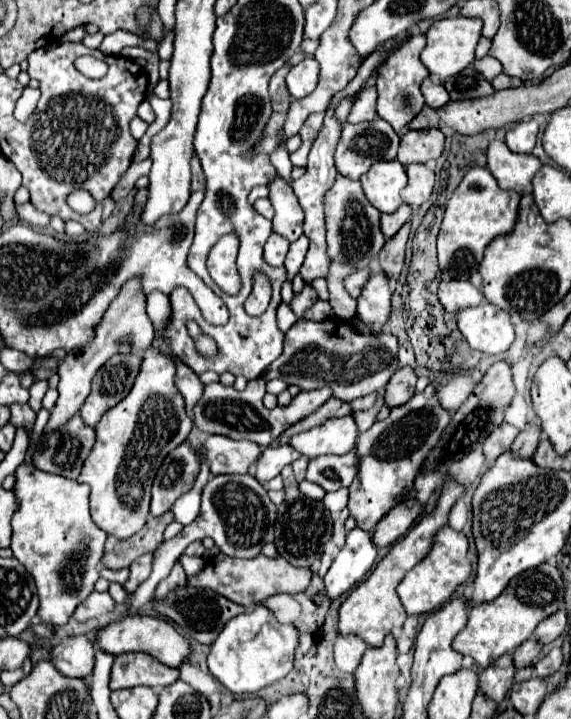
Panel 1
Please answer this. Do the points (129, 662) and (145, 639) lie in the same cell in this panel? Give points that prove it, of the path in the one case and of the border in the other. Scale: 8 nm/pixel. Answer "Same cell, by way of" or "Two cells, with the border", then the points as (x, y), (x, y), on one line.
Two cells, with the border (115, 656), (122, 653), (148, 653), (148, 655), (155, 657), (160, 663), (164, 663), (168, 667), (180, 668)

